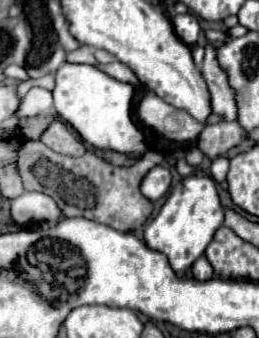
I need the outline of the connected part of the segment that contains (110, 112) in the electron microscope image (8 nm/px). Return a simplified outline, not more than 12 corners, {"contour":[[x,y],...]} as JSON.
{"contour":[[64,61],[52,93],[86,143],[146,151],[132,85]]}

